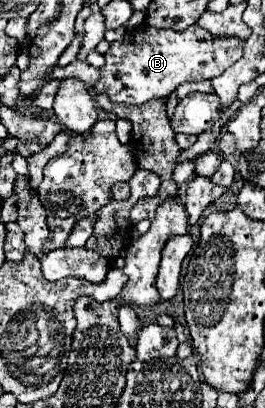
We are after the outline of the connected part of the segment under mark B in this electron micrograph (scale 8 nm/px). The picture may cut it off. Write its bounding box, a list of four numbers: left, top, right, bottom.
[93,24,245,104]

